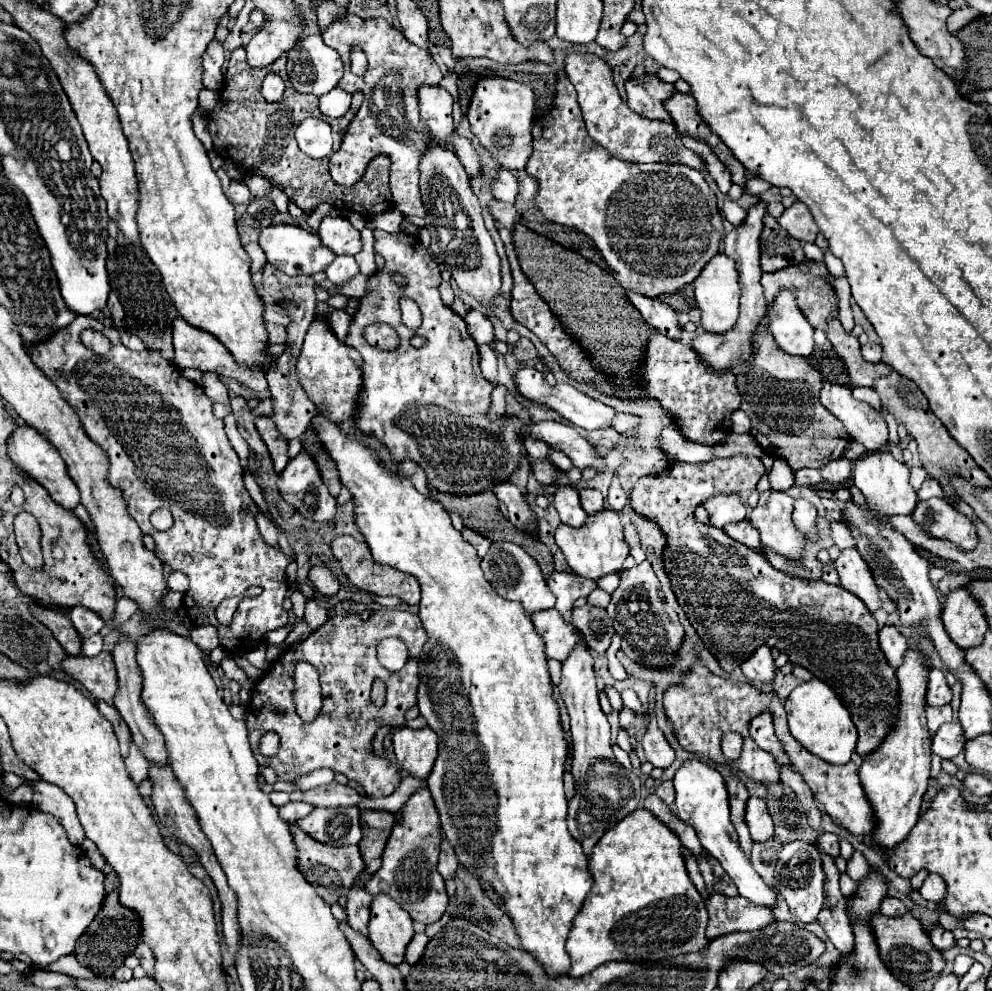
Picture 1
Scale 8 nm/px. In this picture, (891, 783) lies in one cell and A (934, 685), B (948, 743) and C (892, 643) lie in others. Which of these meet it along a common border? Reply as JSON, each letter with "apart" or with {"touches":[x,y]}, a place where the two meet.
{"A":{"touches":[927,687]},"B":{"touches":[930,745]},"C":{"touches":[902,660]}}

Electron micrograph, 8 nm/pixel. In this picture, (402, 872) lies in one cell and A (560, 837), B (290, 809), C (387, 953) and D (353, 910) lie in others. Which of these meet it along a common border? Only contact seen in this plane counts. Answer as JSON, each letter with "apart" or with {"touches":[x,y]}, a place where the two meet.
{"A":{"touches":[435,807]},"B":"apart","C":{"touches":[396,903]},"D":{"touches":[367,891]}}

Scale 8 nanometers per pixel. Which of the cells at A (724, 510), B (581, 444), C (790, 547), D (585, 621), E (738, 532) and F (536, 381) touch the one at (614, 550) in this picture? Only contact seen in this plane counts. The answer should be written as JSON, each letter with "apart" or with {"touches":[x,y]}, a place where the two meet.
{"A":"apart","B":"apart","C":"apart","D":"apart","E":"apart","F":"apart"}

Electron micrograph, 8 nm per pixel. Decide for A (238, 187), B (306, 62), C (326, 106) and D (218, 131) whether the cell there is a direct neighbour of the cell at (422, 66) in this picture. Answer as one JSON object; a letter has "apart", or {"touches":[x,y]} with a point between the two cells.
{"A":"apart","B":{"touches":[337,54]},"C":{"touches":[344,90]},"D":{"touches":[363,173]}}

